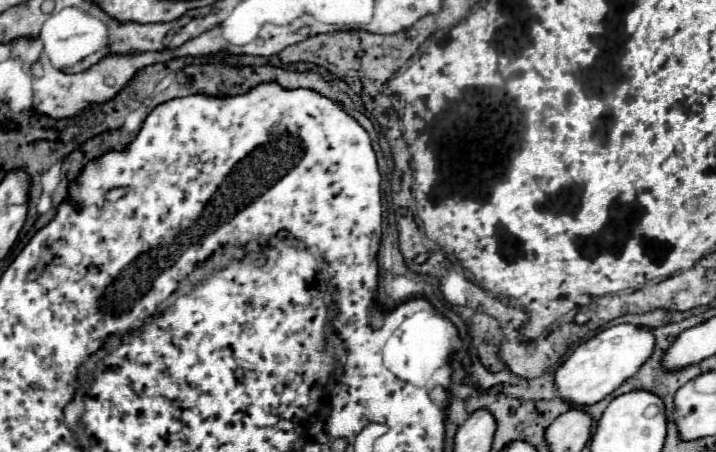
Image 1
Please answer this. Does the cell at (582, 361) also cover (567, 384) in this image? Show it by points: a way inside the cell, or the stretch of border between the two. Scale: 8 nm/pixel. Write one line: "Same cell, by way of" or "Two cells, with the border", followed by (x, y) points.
Same cell, by way of (570, 370)

